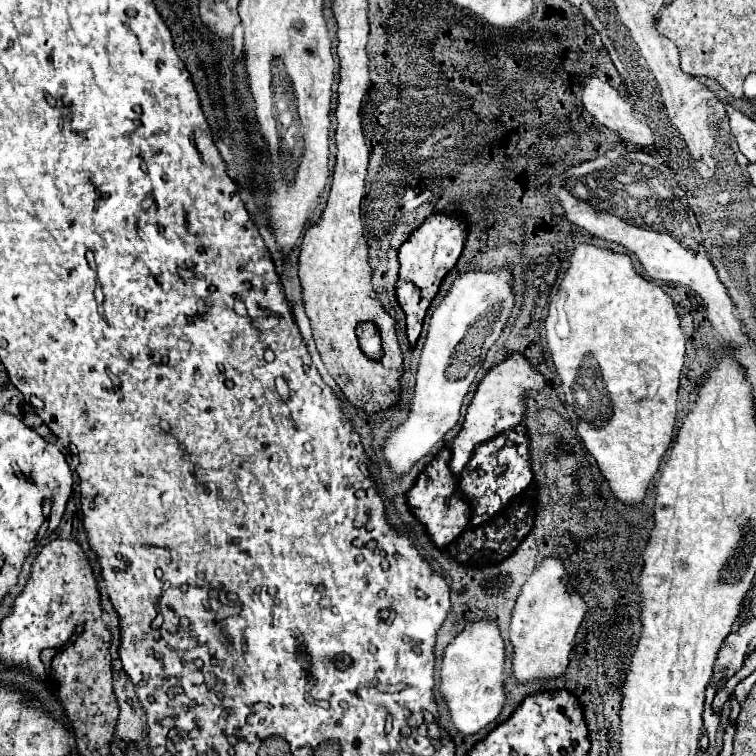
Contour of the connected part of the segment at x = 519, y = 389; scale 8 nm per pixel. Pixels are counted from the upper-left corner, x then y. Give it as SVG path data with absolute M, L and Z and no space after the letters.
M512 352L508 354L502 362L498 362L480 382L472 404L466 410L466 418L462 424L460 434L452 442L452 460L450 460L450 470L458 476L468 460L472 458L472 452L478 444L494 438L496 434L502 434L508 428L514 428L516 424L522 422L526 414L526 396L528 392L540 392L548 386L548 380L530 364L530 360L520 354Z

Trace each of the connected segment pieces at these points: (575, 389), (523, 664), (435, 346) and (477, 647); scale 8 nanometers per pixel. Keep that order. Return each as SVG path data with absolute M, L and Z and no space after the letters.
M580 244L552 296L546 316L546 340L562 380L564 396L576 406L580 420L576 428L578 436L596 458L598 468L616 498L624 504L642 502L664 452L674 440L678 380L684 364L686 340L672 298L660 286L640 276L632 266L630 256L592 244Z
M558 556L540 560L532 576L522 586L516 600L510 624L510 640L514 644L512 674L518 682L532 682L536 678L558 678L568 668L568 658L576 632L586 616L588 604L570 586L570 576Z
M504 264L496 272L470 270L450 284L448 294L430 318L426 344L418 364L414 398L410 400L410 416L388 434L384 444L384 458L396 476L406 474L448 430L458 424L464 396L470 392L490 346L498 340L510 318L514 296L510 264Z
M486 618L466 624L466 628L446 646L440 692L448 704L454 728L460 730L464 736L476 734L498 720L506 704L504 660L506 646L500 636L500 628L494 620Z

